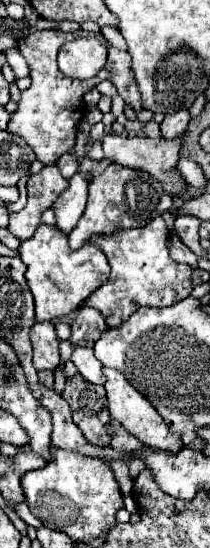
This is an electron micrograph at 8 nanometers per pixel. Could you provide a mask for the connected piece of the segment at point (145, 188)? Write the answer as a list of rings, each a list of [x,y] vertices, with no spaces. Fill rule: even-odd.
[[[109,165],[101,175],[91,179],[87,209],[75,229],[69,233],[69,245],[79,249],[93,233],[113,233],[127,227],[145,227],[151,219],[169,209],[173,209],[173,195],[165,193],[161,183],[157,183],[157,179],[153,179],[147,171]]]

